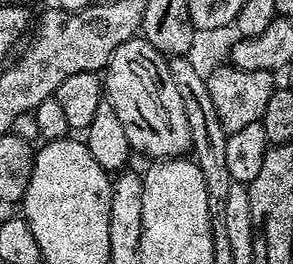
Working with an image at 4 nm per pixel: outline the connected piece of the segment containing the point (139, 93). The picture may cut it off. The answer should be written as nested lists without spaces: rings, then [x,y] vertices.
[[[138,36],[131,40],[127,40],[126,42],[120,43],[119,48],[115,48],[109,65],[106,66],[103,71],[103,94],[111,104],[111,108],[115,108],[115,112],[119,116],[119,121],[123,123],[123,132],[127,132],[127,140],[129,141],[130,147],[132,147],[136,153],[138,150],[139,153],[146,154],[149,160],[160,160],[163,158],[179,158],[188,155],[190,151],[192,151],[191,131],[188,128],[187,115],[184,112],[183,100],[181,100],[179,96],[179,89],[176,88],[176,84],[169,71],[169,58],[159,53],[144,36]]]

